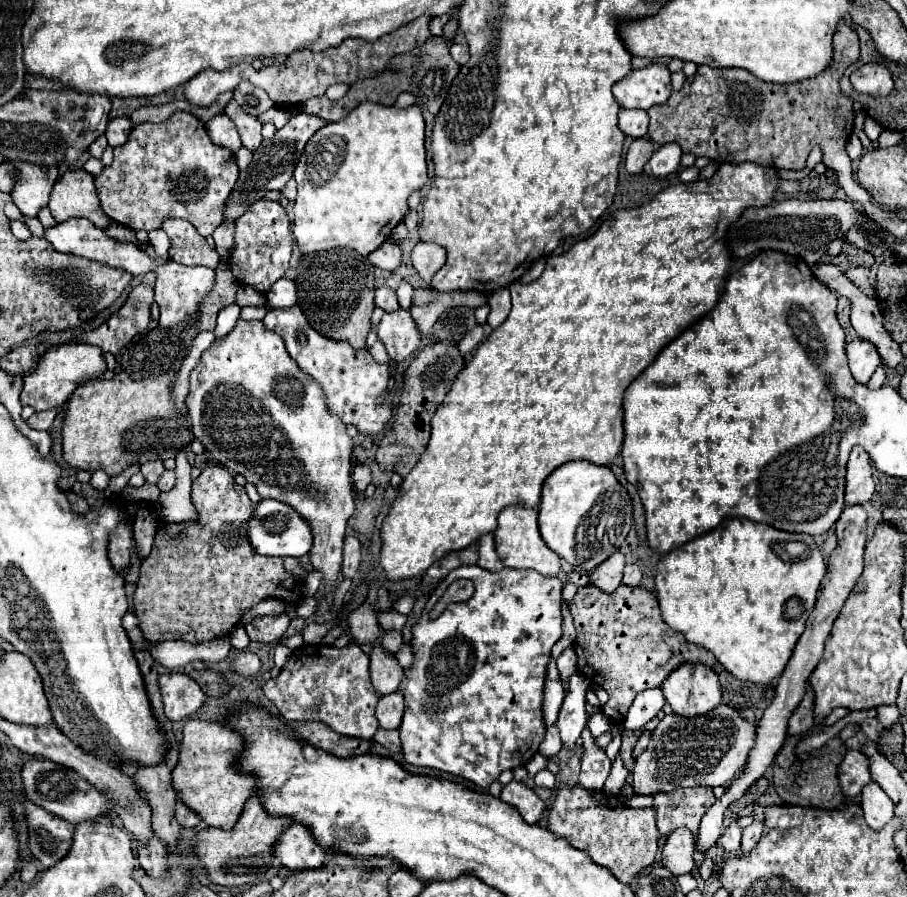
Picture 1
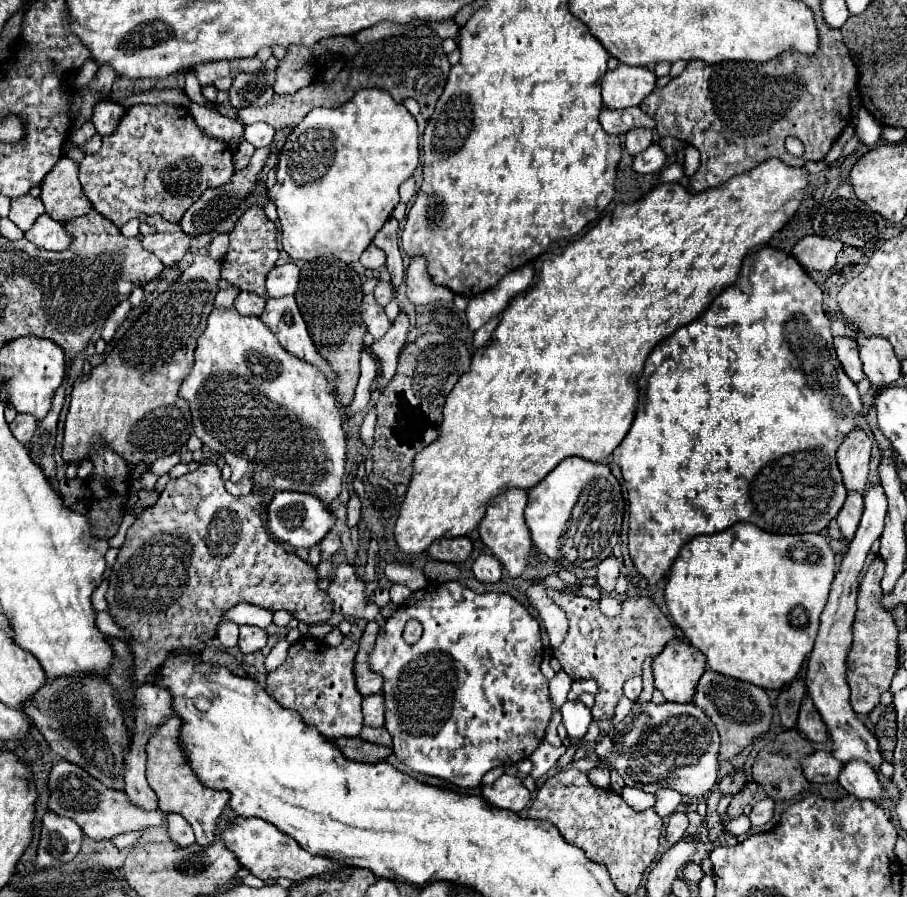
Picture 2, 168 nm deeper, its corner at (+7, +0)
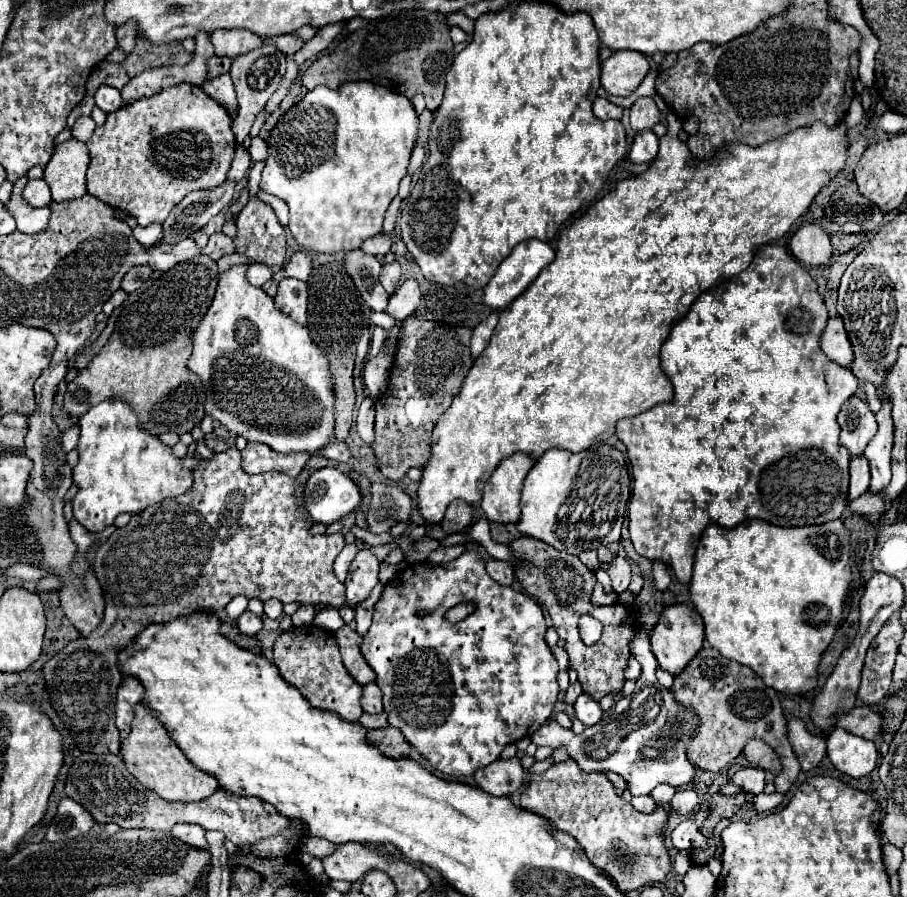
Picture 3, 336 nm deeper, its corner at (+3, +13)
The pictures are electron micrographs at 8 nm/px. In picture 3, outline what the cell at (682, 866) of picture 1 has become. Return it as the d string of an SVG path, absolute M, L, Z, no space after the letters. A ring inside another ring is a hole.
M685 788L685 790L677 790L673 800L671 800L671 808L673 812L681 814L681 816L687 816L693 812L693 808L699 804L699 798L697 798L697 792L691 790L691 788Z

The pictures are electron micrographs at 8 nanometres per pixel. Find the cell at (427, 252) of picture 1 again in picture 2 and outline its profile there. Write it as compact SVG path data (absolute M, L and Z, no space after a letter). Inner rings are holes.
M415 257L409 263L409 271L405 277L405 285L407 285L407 299L413 305L425 305L425 303L433 303L433 301L453 301L453 293L445 287L437 287L429 281L427 269L425 269L425 261L423 257Z

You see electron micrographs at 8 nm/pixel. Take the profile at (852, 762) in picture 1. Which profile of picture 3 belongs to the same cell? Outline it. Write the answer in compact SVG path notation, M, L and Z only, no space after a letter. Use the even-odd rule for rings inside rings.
M787 714L787 722L789 722L789 738L793 744L793 750L799 758L801 770L811 770L815 766L819 766L819 762L827 756L827 748L825 748L825 738L811 734L803 722L795 716Z

